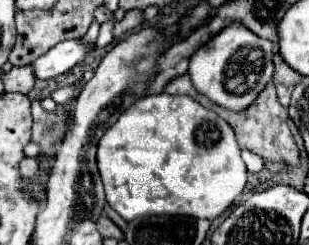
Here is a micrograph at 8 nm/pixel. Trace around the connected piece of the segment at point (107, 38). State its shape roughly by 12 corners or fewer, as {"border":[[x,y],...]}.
{"border":[[114,22],[100,26],[98,48],[104,48],[114,40],[112,28]]}

